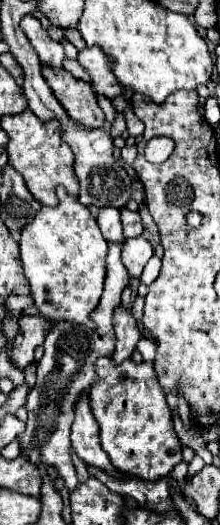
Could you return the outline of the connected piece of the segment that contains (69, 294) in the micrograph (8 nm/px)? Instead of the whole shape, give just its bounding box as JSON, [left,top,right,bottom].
[19,186,107,324]

